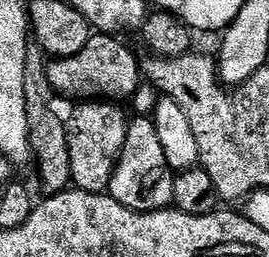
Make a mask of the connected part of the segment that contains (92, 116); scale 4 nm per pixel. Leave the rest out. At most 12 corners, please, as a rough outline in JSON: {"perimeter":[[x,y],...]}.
{"perimeter":[[111,100],[76,111],[72,183],[104,193],[129,134]]}

